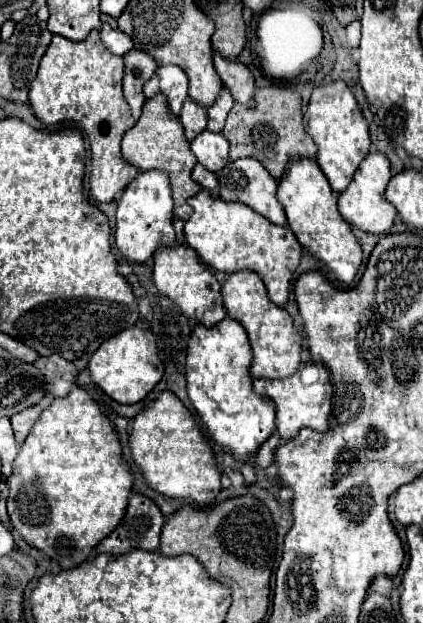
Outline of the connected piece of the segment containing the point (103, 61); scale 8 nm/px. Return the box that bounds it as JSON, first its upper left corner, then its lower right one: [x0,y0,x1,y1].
[30,31,138,203]

